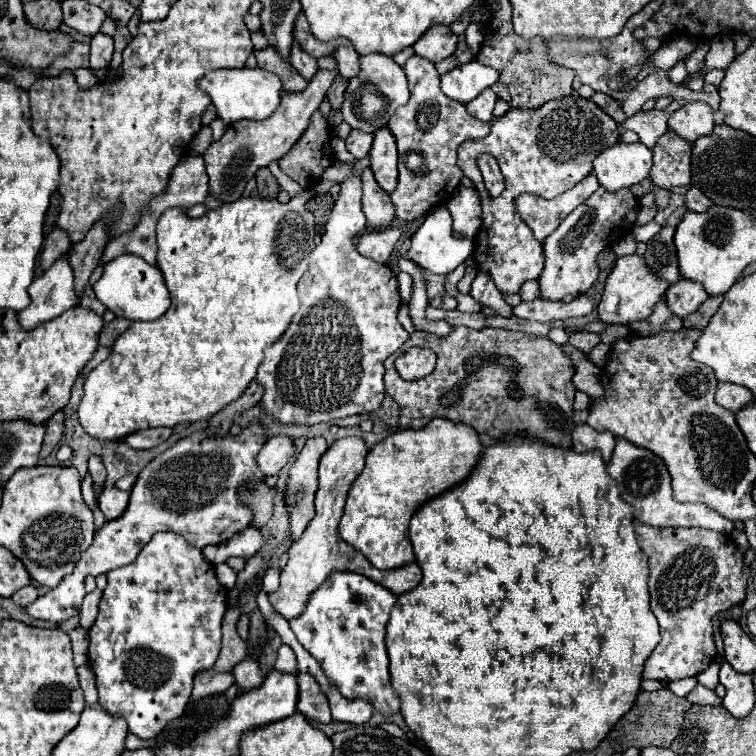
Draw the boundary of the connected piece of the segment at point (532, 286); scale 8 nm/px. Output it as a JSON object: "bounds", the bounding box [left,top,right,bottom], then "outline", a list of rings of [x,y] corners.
{"bounds":[521,280,539,302],"outline":[[[527,280],[523,286],[521,286],[521,298],[527,302],[527,300],[535,300],[539,298],[539,282],[537,280]]]}

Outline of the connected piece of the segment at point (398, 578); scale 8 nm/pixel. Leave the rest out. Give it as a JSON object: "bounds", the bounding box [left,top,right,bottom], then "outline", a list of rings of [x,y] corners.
{"bounds":[269,436,421,620],"outline":[[[349,436],[349,438],[341,438],[341,440],[333,442],[333,446],[319,460],[319,490],[317,490],[317,498],[315,498],[317,514],[311,520],[311,524],[307,526],[307,530],[303,532],[303,538],[299,542],[293,542],[293,546],[289,550],[289,564],[281,570],[281,586],[275,594],[269,596],[273,608],[279,614],[283,614],[285,620],[291,620],[297,614],[301,614],[303,606],[307,602],[307,594],[311,594],[311,590],[315,590],[335,570],[363,574],[369,580],[385,586],[387,590],[391,590],[397,596],[403,592],[409,592],[411,588],[415,588],[421,582],[421,568],[415,562],[405,564],[395,570],[377,570],[375,566],[371,566],[367,562],[367,558],[363,558],[355,548],[345,544],[337,534],[337,524],[343,514],[345,496],[349,492],[349,486],[353,484],[353,478],[363,470],[365,456],[367,456],[365,440],[359,436]]]}

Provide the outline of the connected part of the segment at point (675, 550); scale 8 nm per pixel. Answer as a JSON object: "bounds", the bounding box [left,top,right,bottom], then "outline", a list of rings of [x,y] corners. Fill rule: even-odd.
{"bounds":[637,522,749,684],"outline":[[[637,522],[637,540],[641,550],[649,556],[649,594],[651,610],[661,626],[661,642],[645,662],[643,680],[659,680],[663,684],[701,674],[717,656],[713,640],[713,616],[743,602],[749,568],[743,562],[743,554],[733,544],[731,536],[705,528],[655,528]]]}

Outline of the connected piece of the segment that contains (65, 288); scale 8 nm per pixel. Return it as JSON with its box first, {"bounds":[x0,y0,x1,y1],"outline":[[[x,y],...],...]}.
{"bounds":[17,252,79,328],"outline":[[[69,252],[59,256],[49,270],[29,286],[31,304],[17,314],[23,328],[33,328],[35,324],[57,318],[67,308],[79,304],[79,294],[75,292],[75,274],[69,264]]]}

